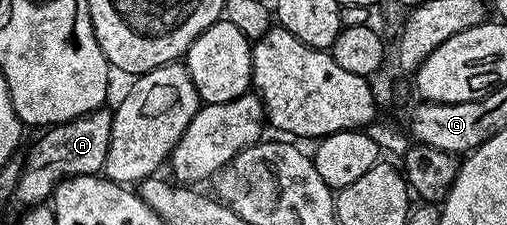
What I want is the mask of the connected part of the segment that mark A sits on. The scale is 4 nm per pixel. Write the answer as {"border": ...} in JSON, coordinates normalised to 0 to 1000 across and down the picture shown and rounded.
{"border":[[[201,476],[162,520],[150,520],[146,538],[134,538],[122,556],[99,556],[89,591],[57,662],[57,684],[45,698],[41,773],[34,800],[32,889],[43,893],[49,920],[71,920],[95,898],[105,871],[105,836],[130,787],[172,787],[191,778],[205,756],[211,707],[211,653],[219,636],[219,547],[223,507],[213,480]]]}

